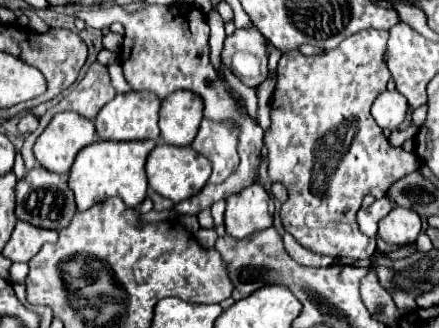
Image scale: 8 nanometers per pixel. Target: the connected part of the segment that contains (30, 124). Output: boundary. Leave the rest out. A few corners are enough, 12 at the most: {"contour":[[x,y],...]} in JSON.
{"contour":[[26,112],[18,122],[20,132],[32,132],[38,116]]}

